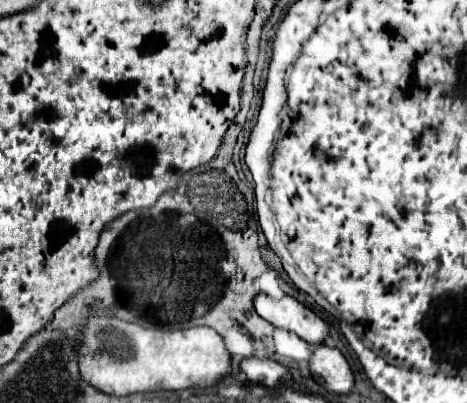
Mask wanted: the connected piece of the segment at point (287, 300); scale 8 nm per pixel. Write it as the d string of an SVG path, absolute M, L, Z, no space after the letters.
M265 293L253 297L255 311L275 327L283 327L287 331L297 333L311 345L319 345L327 339L327 323L317 317L311 309L299 303L295 297L285 295L281 299L273 299Z

